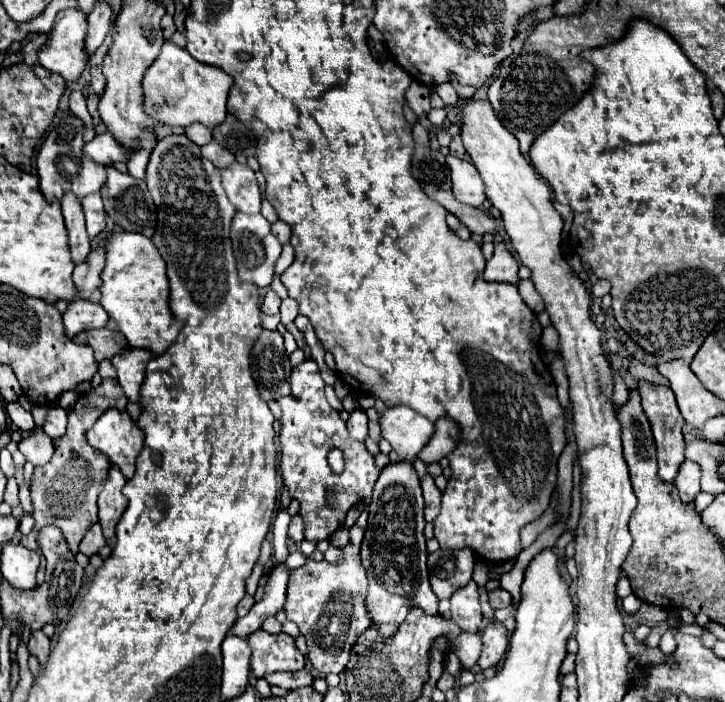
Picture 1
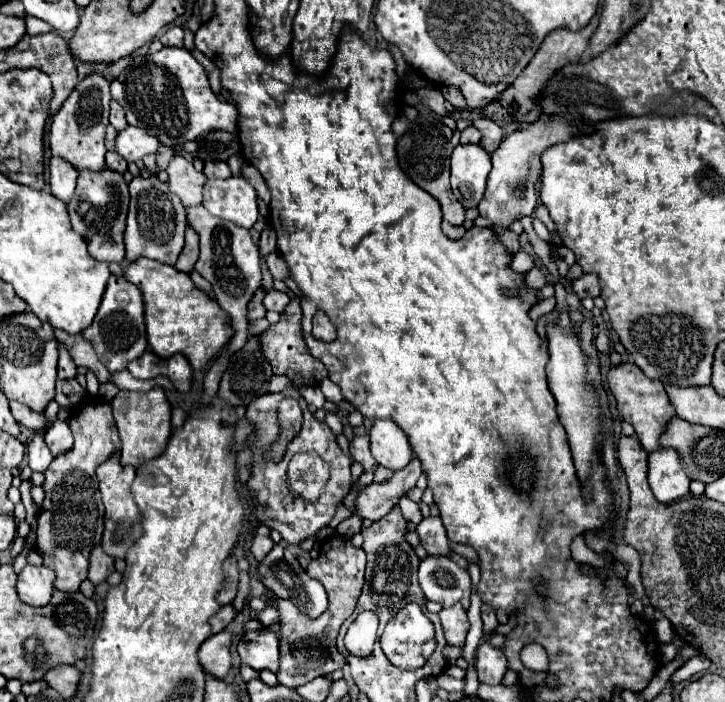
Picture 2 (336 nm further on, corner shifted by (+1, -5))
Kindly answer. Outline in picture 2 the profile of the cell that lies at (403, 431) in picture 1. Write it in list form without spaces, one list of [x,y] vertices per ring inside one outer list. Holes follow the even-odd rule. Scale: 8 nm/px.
[[[388,418],[376,420],[368,434],[370,434],[370,450],[378,464],[390,470],[400,470],[412,460],[414,452],[408,442],[408,436],[396,422]]]

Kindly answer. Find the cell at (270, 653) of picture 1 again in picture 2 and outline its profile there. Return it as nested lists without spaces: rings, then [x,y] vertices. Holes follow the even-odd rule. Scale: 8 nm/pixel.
[[[268,628],[246,632],[238,642],[238,654],[240,660],[254,670],[270,670],[276,674],[280,666],[280,640]]]

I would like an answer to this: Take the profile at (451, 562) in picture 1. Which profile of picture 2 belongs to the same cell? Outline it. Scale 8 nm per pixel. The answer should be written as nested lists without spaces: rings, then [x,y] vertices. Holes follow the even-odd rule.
[[[428,556],[420,562],[418,570],[420,588],[428,600],[450,608],[456,602],[462,602],[464,608],[470,606],[470,574],[460,568],[456,562],[444,556]]]

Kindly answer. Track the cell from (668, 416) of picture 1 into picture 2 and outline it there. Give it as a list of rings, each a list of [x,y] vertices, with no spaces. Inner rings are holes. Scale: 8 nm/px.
[[[624,362],[620,366],[610,368],[608,386],[610,386],[610,390],[612,390],[614,398],[616,398],[620,416],[634,426],[636,436],[638,436],[640,444],[644,446],[644,450],[646,452],[660,450],[660,436],[662,436],[666,424],[670,422],[670,418],[676,416],[668,396],[664,392],[662,382],[654,380],[654,378],[648,378],[644,372],[640,372],[640,368],[636,368],[636,364]]]

